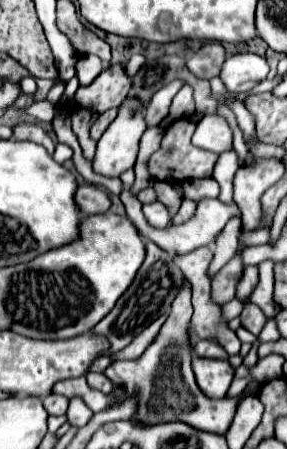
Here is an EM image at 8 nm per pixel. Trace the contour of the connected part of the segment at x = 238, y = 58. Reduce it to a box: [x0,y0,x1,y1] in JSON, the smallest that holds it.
[220,52,270,94]

